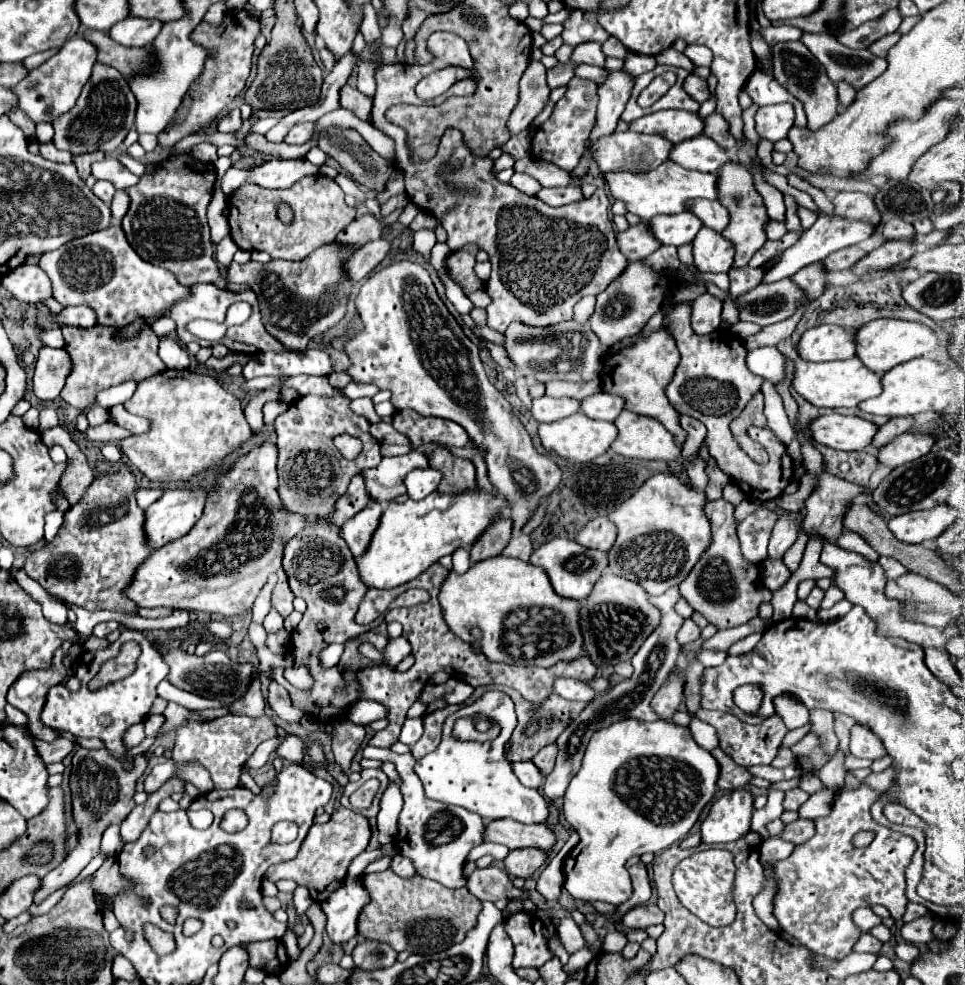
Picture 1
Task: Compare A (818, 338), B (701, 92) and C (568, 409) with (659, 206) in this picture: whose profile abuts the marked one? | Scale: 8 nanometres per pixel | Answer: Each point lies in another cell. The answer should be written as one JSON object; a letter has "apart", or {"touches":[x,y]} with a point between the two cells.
{"A":"apart","B":"apart","C":"apart"}

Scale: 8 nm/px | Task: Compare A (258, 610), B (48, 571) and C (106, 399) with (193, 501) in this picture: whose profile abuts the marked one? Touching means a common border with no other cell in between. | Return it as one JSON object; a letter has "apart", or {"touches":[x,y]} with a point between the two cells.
{"A":"apart","B":{"touches":[144,533]},"C":"apart"}

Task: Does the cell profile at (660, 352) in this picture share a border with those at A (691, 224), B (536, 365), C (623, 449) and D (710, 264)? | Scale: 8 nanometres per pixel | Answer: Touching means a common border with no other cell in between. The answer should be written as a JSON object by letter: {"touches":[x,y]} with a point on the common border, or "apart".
{"A":"apart","B":{"touches":[601,363]},"C":{"touches":[658,422]},"D":"apart"}

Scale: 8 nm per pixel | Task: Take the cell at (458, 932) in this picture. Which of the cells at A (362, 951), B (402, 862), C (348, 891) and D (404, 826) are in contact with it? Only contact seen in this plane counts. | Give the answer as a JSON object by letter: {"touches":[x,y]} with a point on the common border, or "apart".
{"A":{"touches":[380,942]},"B":{"touches":[399,874]},"C":{"touches":[363,906]},"D":{"touches":[439,882]}}

